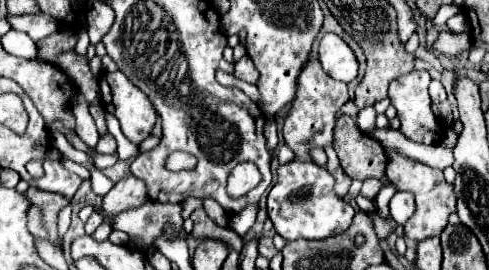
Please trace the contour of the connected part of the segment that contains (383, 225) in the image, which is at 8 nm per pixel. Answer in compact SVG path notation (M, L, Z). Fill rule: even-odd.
M376 211L368 212L369 217L373 220L373 225L378 238L385 240L392 232L396 230L395 221L383 220Z

